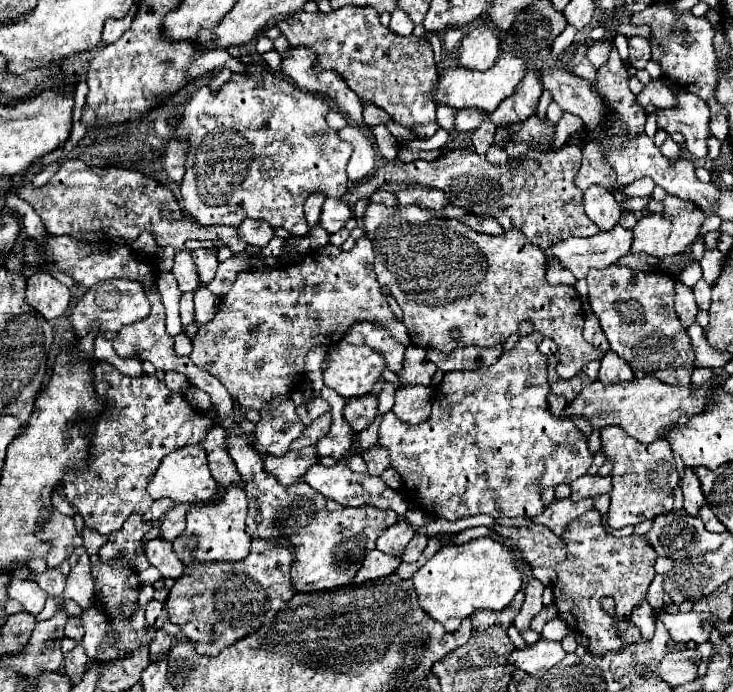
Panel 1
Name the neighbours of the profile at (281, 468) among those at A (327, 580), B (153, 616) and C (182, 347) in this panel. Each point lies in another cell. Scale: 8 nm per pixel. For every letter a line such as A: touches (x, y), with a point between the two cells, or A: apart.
A: touches (275, 477)
B: apart
C: apart

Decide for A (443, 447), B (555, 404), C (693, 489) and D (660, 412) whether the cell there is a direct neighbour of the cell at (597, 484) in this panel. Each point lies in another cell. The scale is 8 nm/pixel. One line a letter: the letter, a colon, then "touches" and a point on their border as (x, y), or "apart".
A: touches (577, 477)
B: apart
C: apart
D: apart

